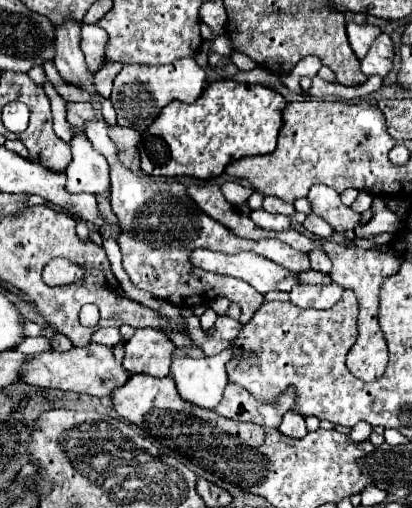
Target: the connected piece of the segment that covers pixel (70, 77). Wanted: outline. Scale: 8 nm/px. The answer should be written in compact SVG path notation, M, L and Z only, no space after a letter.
M66 20L54 28L54 66L68 82L76 82L84 90L94 90L94 80L86 72L86 60L80 50L80 22Z

